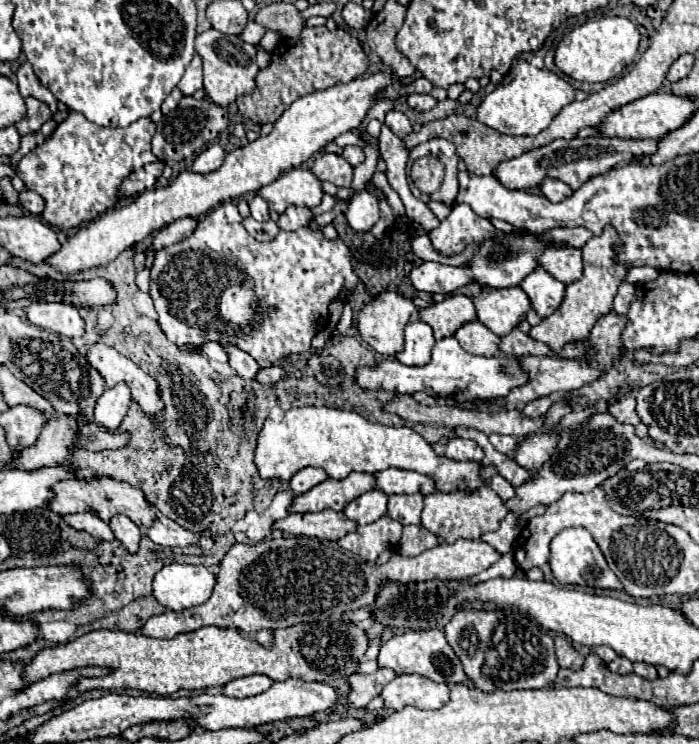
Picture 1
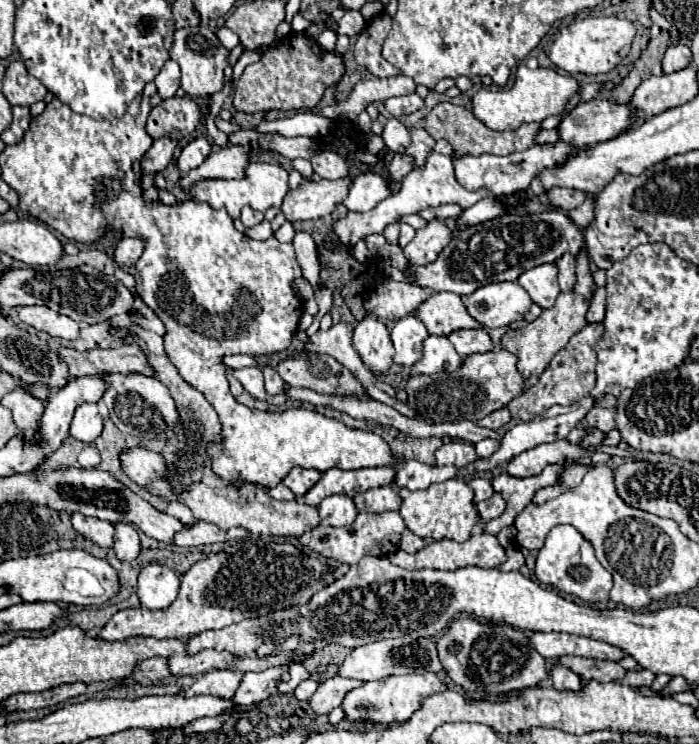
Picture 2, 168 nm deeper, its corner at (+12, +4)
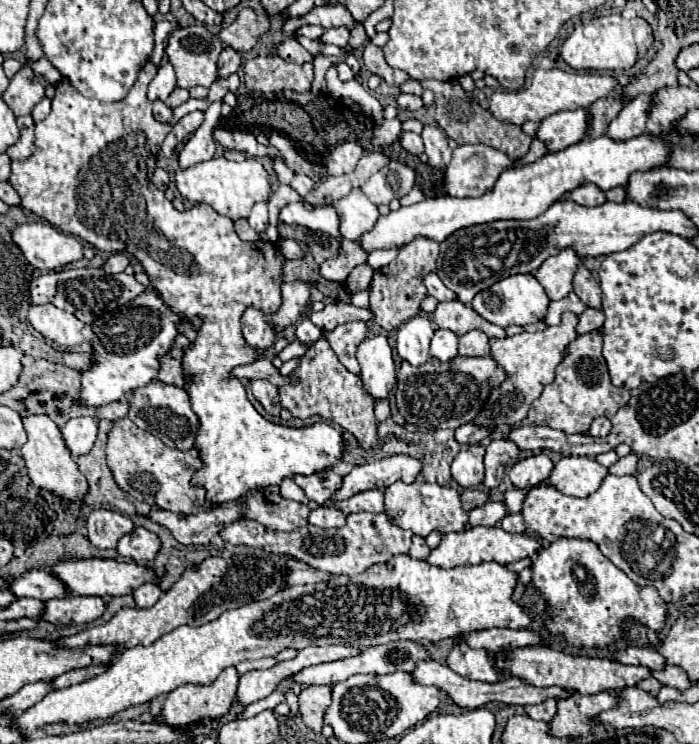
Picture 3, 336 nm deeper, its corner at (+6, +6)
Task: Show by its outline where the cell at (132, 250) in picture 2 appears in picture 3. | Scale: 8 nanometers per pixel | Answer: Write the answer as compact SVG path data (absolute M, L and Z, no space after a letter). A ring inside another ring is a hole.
M114 253L114 255L110 255L110 257L106 259L106 263L104 263L102 269L104 269L106 273L110 273L110 275L116 275L116 273L122 273L128 263L130 263L130 261L128 261L128 257L126 257L124 253Z

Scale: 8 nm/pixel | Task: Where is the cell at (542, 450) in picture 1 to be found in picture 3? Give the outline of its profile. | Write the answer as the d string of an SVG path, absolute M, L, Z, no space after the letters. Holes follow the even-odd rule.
M532 455L522 461L518 461L510 471L508 477L516 489L532 489L546 481L554 469L554 463L548 455Z

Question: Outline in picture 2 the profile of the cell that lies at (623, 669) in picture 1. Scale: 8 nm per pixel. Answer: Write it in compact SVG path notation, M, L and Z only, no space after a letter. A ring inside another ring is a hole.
M566 655L566 657L556 659L556 663L566 665L568 669L578 673L586 681L596 679L600 683L608 683L608 681L622 679L626 673L618 663L608 663L608 659L584 659L576 655Z

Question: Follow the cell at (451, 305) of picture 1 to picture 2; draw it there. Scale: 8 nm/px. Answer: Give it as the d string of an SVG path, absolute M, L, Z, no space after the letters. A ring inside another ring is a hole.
M436 293L428 297L418 309L416 317L426 325L430 335L450 335L458 329L478 329L482 327L472 319L456 293Z

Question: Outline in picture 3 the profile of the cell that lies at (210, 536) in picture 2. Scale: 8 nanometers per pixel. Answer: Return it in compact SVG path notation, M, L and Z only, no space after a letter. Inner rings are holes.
M354 513L346 517L346 527L340 529L320 529L314 525L306 525L290 533L278 533L266 529L264 525L258 525L258 521L244 519L226 527L220 535L224 541L232 545L258 547L274 555L298 559L318 571L332 573L332 575L348 575L348 577L354 577L370 569L370 565L386 563L394 555L406 555L412 539L412 533L392 525L386 513Z

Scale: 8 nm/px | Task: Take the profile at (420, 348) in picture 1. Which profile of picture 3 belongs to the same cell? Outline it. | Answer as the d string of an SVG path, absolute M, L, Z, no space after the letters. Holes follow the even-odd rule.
M412 317L406 323L398 327L398 337L396 337L396 351L400 359L408 361L410 365L422 365L428 361L430 353L430 339L434 331L432 325L426 317Z

